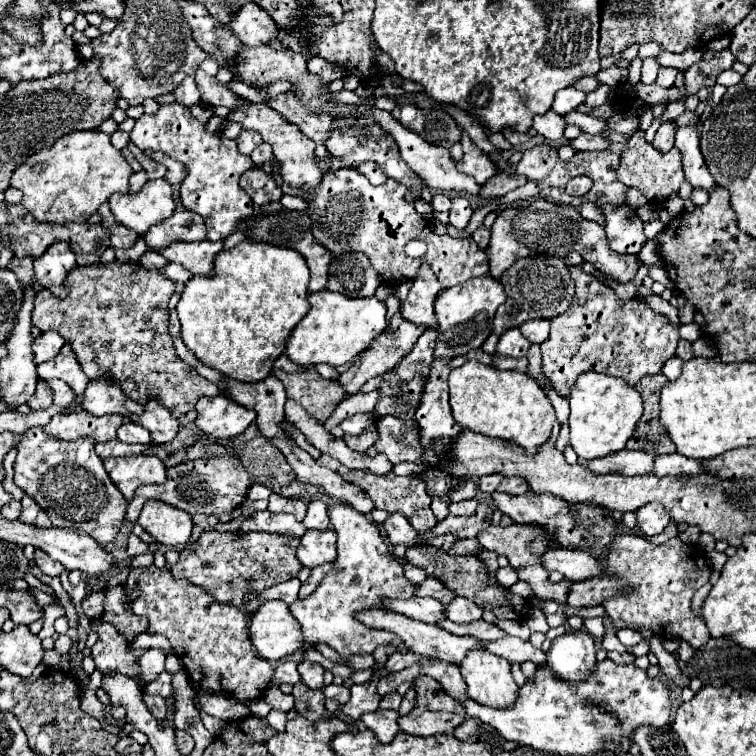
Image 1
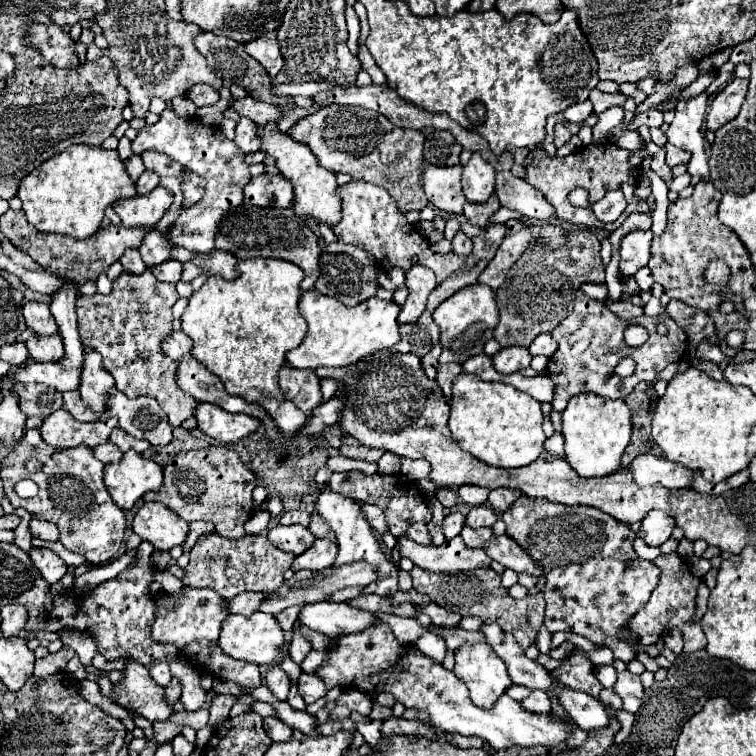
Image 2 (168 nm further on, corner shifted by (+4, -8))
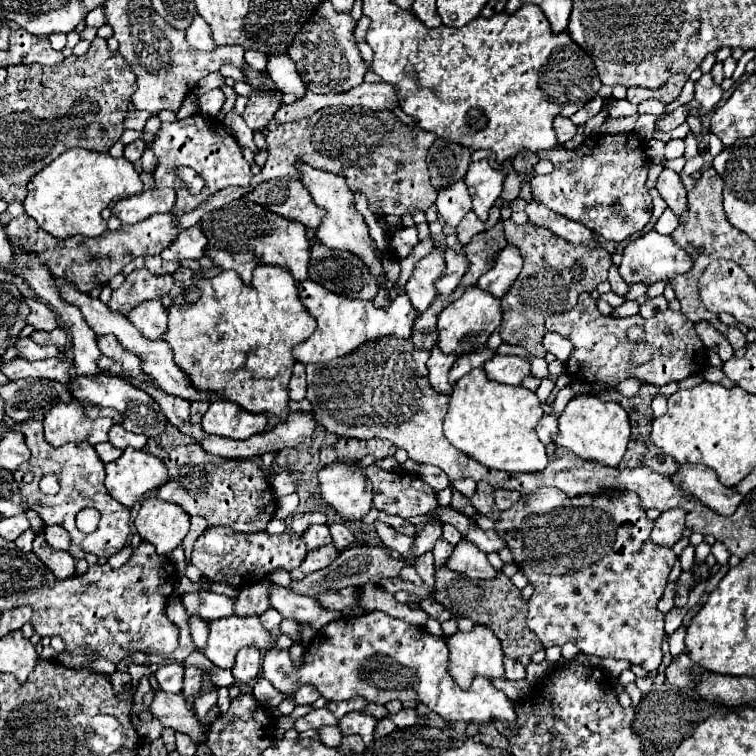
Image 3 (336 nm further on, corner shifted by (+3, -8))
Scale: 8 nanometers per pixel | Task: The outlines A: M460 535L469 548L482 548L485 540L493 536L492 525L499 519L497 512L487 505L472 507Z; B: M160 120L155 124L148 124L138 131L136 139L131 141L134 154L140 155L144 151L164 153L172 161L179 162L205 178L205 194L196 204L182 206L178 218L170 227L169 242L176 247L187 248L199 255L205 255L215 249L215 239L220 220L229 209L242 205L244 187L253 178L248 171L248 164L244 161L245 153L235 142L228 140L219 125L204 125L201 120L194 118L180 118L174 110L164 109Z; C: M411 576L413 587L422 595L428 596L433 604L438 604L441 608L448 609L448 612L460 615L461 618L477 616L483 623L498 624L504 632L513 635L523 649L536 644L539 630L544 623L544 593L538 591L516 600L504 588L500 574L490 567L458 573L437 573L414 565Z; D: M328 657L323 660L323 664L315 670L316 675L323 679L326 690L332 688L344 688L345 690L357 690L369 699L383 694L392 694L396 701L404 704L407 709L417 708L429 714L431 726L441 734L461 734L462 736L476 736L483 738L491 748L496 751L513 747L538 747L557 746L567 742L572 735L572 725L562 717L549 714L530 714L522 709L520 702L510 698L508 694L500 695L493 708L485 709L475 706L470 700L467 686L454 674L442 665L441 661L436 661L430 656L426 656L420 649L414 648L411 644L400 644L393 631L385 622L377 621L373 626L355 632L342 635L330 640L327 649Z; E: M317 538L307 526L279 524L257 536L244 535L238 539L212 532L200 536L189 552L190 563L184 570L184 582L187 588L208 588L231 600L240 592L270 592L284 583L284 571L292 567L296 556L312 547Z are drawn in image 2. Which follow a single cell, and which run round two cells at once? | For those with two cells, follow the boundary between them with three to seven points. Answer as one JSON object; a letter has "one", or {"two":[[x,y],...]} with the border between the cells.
{"A":{"two":[[465,523],[472,527],[491,527]]},"B":"one","C":"one","D":"one","E":{"two":[[266,534],[272,543],[295,556]]}}

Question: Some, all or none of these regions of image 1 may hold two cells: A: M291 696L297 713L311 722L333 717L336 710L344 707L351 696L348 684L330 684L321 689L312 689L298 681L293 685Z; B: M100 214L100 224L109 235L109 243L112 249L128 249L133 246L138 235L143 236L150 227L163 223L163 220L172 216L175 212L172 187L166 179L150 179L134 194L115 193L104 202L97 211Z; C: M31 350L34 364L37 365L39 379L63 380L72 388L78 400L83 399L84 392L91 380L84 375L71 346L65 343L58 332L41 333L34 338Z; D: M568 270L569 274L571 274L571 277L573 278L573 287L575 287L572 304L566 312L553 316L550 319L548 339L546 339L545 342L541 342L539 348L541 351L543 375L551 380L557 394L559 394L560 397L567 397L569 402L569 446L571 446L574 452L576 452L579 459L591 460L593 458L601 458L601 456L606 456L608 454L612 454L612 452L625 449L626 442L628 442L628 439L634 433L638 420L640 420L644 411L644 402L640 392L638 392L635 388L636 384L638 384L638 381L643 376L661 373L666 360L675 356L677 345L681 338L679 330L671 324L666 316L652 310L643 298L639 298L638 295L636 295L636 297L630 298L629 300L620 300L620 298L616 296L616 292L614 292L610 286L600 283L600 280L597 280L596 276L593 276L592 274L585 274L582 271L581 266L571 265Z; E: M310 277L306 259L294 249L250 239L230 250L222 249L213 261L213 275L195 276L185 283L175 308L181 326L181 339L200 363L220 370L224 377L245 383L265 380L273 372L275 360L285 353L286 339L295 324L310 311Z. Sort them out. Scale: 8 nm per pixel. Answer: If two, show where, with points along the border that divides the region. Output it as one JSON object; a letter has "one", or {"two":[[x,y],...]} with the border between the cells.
{"A":{"two":[[321,688],[324,696],[324,708],[333,715]]},"B":{"two":[[107,202],[112,217],[137,235]]},"C":{"two":[[65,343],[52,359],[37,365]]},"D":{"two":[[634,387],[623,378],[589,370],[584,371],[573,382],[567,396]]},"E":"one"}

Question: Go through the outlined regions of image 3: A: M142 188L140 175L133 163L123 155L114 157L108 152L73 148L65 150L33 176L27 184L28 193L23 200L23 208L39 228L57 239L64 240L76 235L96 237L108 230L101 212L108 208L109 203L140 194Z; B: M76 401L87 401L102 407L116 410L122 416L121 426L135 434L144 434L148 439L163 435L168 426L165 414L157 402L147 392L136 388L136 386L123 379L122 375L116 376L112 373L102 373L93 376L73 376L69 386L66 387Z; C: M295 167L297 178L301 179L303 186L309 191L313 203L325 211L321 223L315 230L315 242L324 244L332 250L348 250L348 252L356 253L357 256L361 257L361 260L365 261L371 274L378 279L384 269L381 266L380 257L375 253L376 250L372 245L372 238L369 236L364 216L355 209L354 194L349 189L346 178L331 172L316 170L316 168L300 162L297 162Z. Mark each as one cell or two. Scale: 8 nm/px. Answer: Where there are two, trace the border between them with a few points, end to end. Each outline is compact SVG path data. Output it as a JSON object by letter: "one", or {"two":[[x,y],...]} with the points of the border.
{"A":"one","B":"one","C":"one"}

